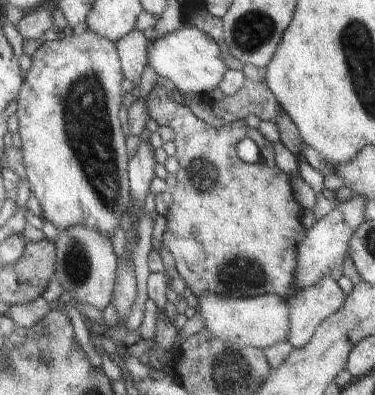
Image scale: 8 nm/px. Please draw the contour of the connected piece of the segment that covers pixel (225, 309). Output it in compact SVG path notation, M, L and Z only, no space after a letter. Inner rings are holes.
M206 290L197 295L197 298L199 303L195 311L205 318L206 331L216 339L265 350L289 338L290 308L287 299L283 297L262 294L235 298Z

